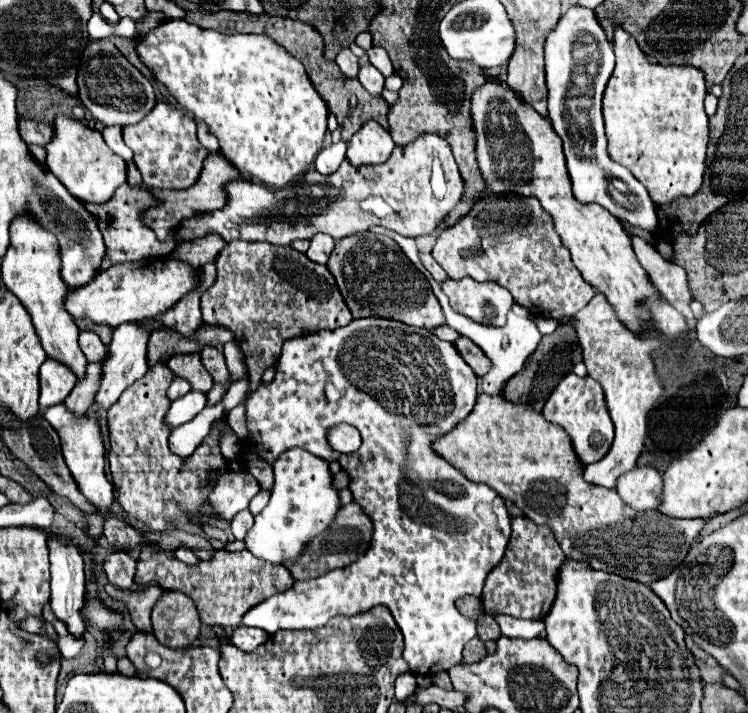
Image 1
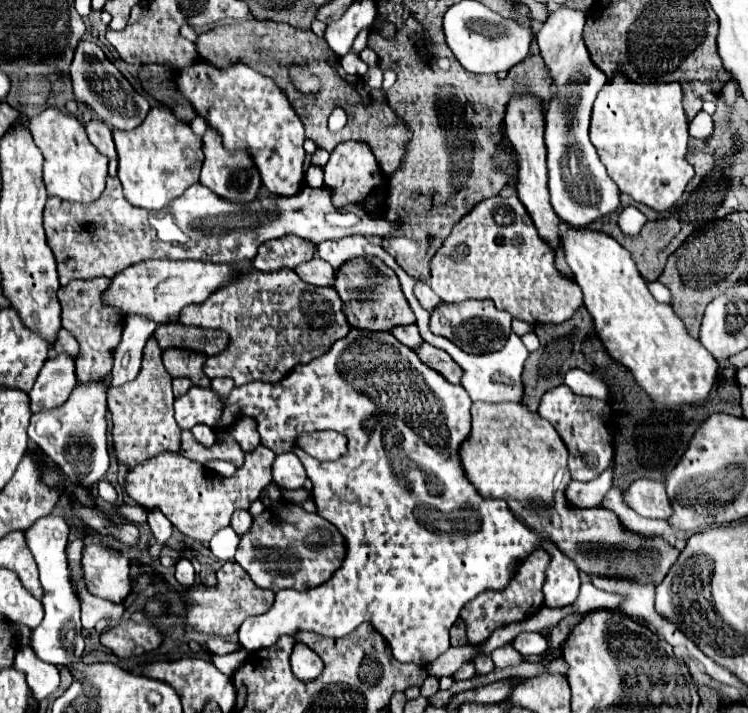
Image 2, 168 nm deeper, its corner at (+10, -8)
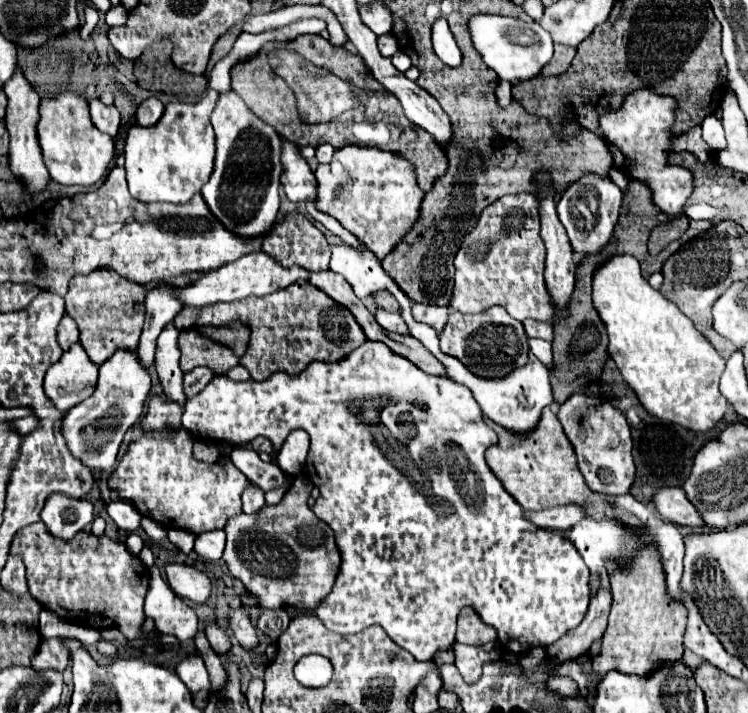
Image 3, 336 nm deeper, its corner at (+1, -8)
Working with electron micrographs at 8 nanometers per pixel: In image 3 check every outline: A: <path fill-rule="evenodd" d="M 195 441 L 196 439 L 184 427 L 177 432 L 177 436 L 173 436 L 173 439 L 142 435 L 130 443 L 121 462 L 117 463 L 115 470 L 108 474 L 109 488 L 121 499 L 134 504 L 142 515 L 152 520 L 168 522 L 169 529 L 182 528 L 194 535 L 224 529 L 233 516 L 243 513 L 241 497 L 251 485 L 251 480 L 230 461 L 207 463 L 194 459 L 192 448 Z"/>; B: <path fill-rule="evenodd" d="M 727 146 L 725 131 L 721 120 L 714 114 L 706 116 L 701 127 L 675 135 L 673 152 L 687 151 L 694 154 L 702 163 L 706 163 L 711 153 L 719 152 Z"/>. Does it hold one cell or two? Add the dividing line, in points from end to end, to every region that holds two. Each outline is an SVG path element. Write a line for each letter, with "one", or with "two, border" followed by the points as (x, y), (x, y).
A: one
B: two, border (701, 127), (701, 138), (714, 151)

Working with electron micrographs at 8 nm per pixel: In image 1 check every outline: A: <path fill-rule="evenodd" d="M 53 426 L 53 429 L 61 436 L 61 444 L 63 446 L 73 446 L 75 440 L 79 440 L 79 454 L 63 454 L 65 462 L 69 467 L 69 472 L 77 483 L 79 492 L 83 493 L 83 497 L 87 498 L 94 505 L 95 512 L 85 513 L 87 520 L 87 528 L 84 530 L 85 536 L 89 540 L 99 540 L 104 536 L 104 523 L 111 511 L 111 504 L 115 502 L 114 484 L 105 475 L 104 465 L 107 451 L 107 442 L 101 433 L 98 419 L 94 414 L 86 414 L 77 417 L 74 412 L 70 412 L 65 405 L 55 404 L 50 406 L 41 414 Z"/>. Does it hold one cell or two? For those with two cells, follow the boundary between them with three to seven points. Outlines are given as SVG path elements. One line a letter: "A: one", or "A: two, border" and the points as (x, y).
A: one

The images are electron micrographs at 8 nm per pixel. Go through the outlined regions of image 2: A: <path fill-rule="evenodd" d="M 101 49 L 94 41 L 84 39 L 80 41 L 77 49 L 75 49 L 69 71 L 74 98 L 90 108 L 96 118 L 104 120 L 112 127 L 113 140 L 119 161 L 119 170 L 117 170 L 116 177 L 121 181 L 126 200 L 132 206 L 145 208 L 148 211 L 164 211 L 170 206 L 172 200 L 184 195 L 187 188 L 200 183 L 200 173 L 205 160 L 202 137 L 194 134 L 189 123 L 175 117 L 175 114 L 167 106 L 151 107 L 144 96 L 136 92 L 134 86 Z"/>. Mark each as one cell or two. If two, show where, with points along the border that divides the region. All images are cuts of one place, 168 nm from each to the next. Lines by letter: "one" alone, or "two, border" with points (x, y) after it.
A: two, border (152, 107), (147, 112), (143, 121), (136, 127), (127, 130), (112, 129)

